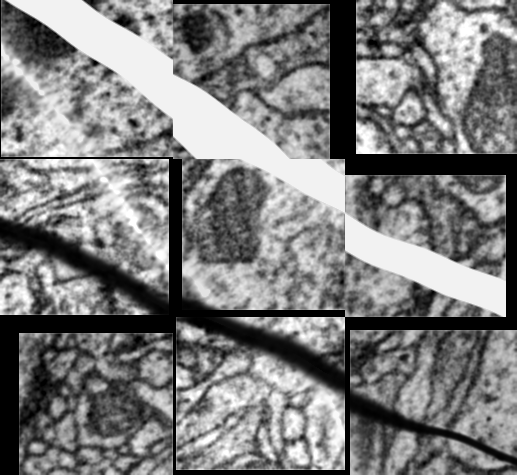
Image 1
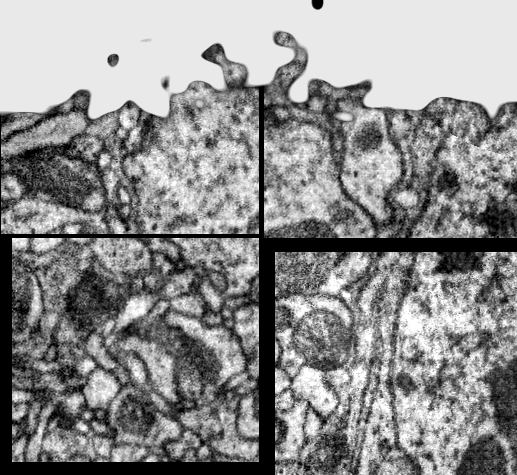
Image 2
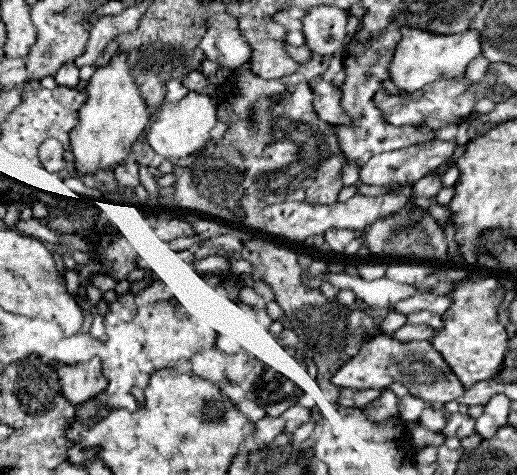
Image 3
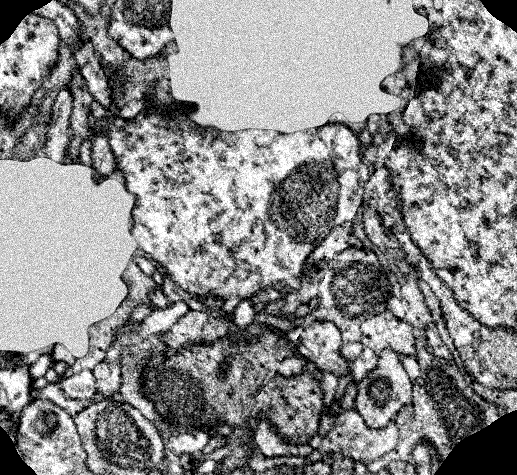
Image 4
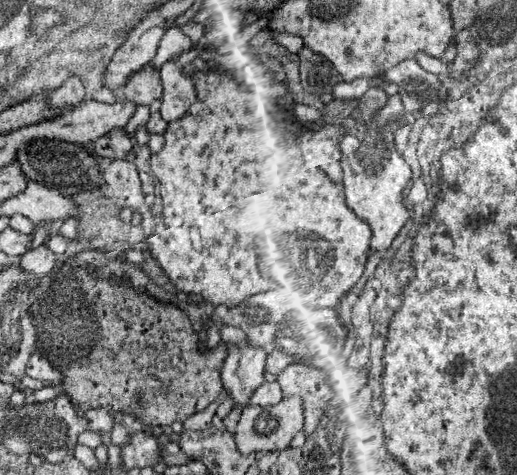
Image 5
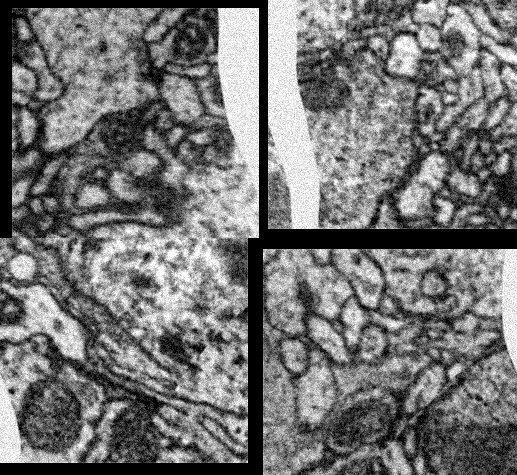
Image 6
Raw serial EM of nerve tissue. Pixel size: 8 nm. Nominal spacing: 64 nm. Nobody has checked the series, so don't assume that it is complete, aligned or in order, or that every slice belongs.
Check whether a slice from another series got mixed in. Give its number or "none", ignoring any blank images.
3

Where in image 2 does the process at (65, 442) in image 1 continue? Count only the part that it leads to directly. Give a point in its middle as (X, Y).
(123, 457)

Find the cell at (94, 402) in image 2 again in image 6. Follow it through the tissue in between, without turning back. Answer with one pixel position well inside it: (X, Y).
(416, 200)

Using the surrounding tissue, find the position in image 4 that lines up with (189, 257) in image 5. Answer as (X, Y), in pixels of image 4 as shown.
(232, 271)

